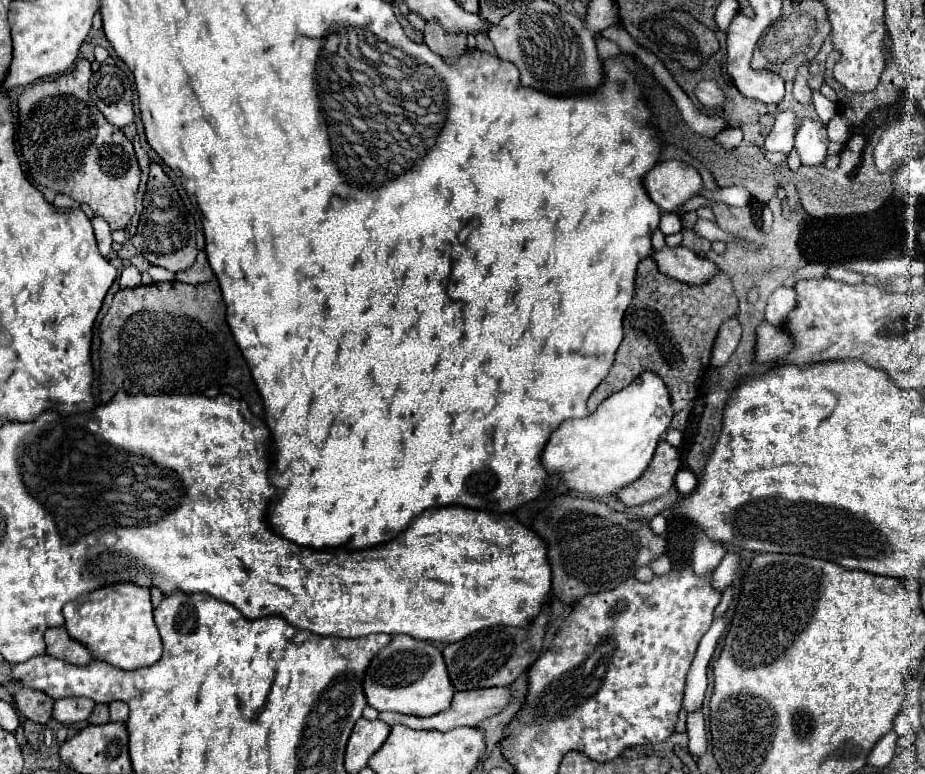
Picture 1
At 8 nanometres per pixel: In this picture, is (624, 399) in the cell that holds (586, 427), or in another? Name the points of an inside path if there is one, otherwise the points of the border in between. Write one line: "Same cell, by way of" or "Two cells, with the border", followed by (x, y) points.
Same cell, by way of (604, 418)

